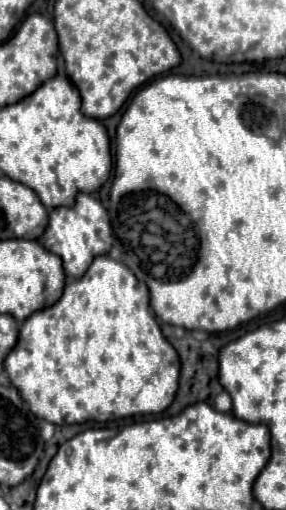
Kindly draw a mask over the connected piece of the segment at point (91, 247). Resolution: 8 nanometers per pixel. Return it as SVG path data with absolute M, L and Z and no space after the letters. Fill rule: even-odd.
M81 191L75 197L75 203L71 207L55 207L49 213L49 225L45 233L41 235L43 247L47 247L47 251L61 257L65 275L71 279L77 279L79 275L83 275L83 271L87 271L95 255L105 255L111 249L111 239L113 237L111 237L111 225L109 225L107 211L95 199L95 195L81 193Z

